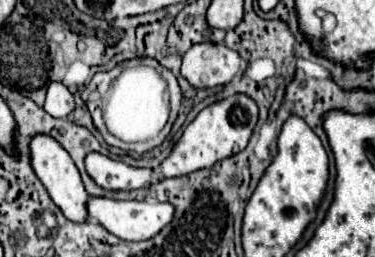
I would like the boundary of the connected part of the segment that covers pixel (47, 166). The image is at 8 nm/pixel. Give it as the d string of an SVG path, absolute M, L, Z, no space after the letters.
M37 134L31 140L31 164L35 168L35 174L39 176L39 180L47 188L51 200L63 212L63 216L67 220L71 220L71 222L85 222L89 218L89 212L87 212L89 194L85 192L83 182L81 182L81 176L79 176L79 170L73 164L71 156L65 152L65 148L61 148L61 144L57 144L57 140L53 140L51 136Z

